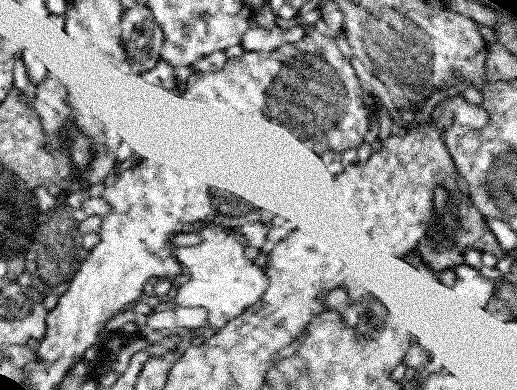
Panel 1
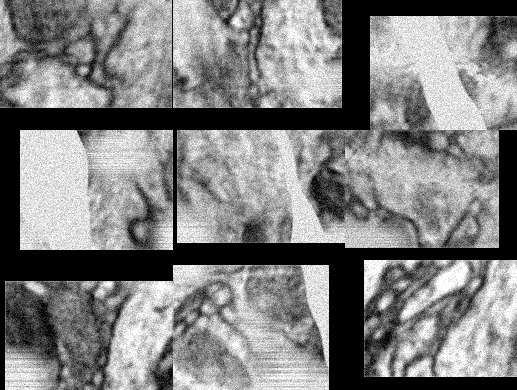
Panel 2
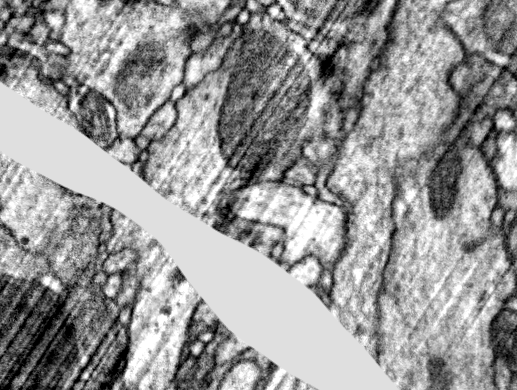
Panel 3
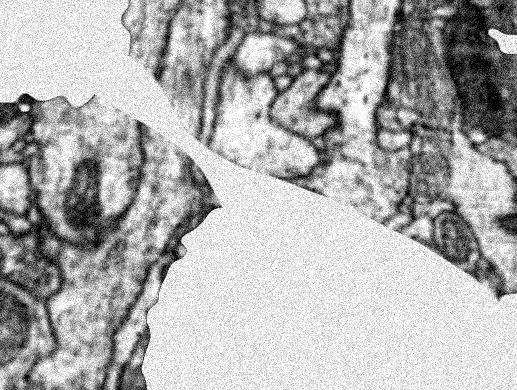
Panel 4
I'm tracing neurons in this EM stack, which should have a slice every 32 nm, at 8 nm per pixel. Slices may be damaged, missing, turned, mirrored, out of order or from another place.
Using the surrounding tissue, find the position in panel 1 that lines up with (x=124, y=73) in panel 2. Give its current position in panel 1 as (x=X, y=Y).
(x=283, y=267)

